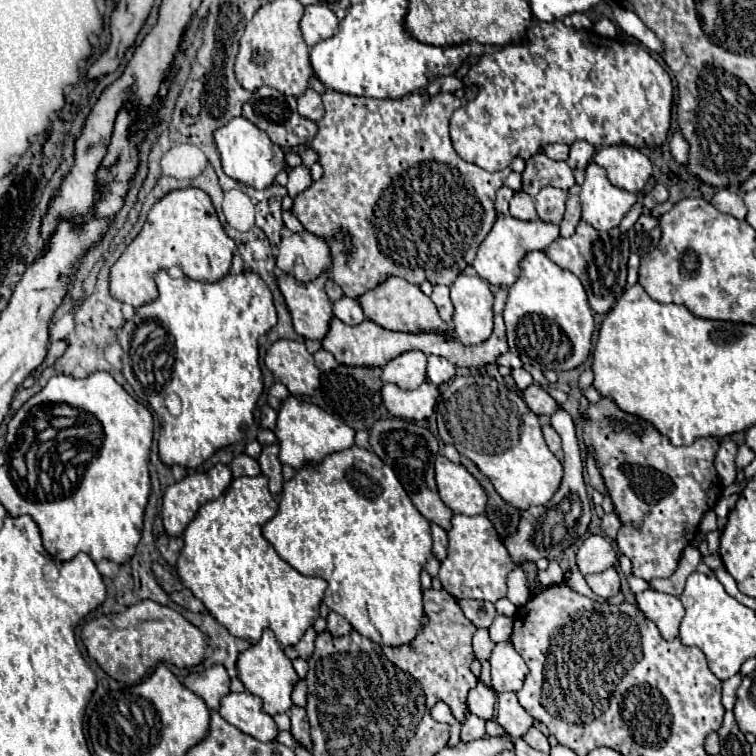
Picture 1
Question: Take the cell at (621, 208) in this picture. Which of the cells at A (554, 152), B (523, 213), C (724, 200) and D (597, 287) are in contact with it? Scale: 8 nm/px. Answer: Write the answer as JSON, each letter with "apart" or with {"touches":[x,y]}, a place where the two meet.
{"A":"apart","B":"apart","C":"apart","D":{"touches":[596,228]}}

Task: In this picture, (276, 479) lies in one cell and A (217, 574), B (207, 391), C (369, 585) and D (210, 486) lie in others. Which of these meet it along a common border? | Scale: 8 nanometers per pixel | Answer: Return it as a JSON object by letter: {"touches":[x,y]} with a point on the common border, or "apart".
{"A":{"touches":[268,486]},"B":"apart","C":{"touches":[282,490]},"D":"apart"}

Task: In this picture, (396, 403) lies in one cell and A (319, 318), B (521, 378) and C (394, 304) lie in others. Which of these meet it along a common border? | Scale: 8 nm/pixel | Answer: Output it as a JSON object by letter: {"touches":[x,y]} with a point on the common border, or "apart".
{"A":"apart","B":"apart","C":"apart"}

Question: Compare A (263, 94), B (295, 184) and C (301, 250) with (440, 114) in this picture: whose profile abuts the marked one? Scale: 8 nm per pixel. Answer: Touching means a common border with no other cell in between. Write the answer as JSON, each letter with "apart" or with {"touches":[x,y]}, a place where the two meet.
{"A":{"touches":[315,134]},"B":{"touches":[303,190]},"C":{"touches":[330,245]}}

